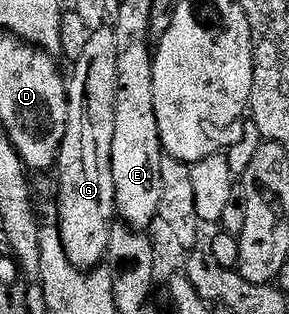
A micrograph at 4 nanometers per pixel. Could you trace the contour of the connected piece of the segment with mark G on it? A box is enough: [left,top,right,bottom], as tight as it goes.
[58,27,118,269]

